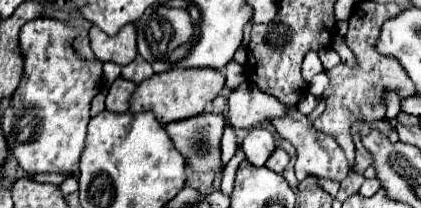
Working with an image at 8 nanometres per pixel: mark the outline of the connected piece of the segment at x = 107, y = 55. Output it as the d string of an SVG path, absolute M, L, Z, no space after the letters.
M125 25L117 35L109 37L101 29L91 27L89 31L91 49L99 61L113 61L117 65L127 65L137 57L137 33L135 25Z

